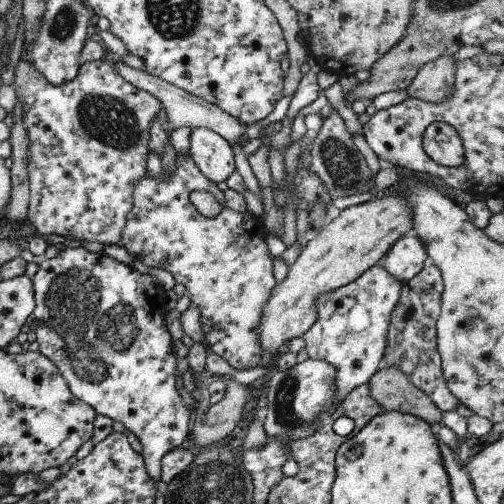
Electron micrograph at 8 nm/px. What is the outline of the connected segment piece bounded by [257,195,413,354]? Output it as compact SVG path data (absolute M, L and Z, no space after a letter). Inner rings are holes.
M389 195L370 198L340 210L327 226L309 235L305 247L287 269L285 278L273 286L269 300L261 310L261 322L257 327L261 350L269 349L275 354L285 342L301 337L317 318L313 308L317 296L353 282L364 270L380 263L397 239L412 233L412 224L407 200L400 195Z

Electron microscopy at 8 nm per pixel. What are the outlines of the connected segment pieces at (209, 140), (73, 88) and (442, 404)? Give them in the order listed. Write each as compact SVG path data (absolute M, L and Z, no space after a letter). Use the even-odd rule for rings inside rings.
M195 127L190 130L187 156L209 182L221 182L235 170L231 146L212 130Z
M22 58L15 65L12 86L16 102L21 104L21 122L29 140L27 178L29 201L26 221L42 237L74 239L79 242L116 244L121 240L125 216L133 206L133 186L145 175L149 126L161 117L162 104L152 94L125 82L111 58L80 63L75 78L51 86L32 64Z
M431 262L410 278L401 283L399 298L393 306L387 324L387 334L380 365L383 368L395 366L421 390L440 412L455 410L458 400L447 390L436 348L436 322L440 312L443 284L439 269Z

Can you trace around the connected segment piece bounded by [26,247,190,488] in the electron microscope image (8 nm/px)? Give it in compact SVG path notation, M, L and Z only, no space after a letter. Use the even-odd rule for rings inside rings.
M65 247L56 254L55 257L41 261L37 267L33 278L31 278L33 287L33 300L35 303L33 312L26 318L26 324L31 332L35 334L38 344L38 351L48 358L59 371L59 374L65 379L73 398L83 401L91 406L96 414L108 416L111 420L119 422L129 431L141 444L141 456L145 465L145 472L153 480L155 488L160 480L160 460L166 452L171 449L186 446L189 439L189 411L185 408L179 394L175 391L175 364L176 355L173 353L173 343L165 325L163 316L167 312L165 303L166 295L162 286L154 282L154 278L149 274L141 274L134 270L132 266L127 266L115 259L105 255L104 252L90 253L83 247L68 248Z

